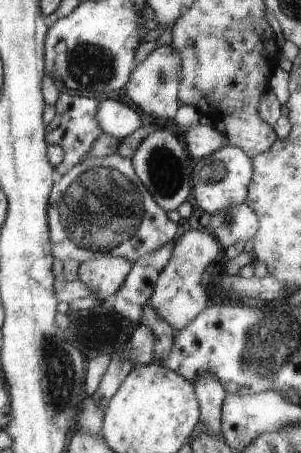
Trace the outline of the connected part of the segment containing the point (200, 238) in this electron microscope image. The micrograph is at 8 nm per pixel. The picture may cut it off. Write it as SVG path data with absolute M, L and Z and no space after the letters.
M197 229L184 232L173 240L173 243L170 259L154 284L154 292L148 300L148 305L153 307L158 316L173 330L178 331L208 305L204 286L199 283L200 275L204 273L209 262L220 256L221 248L209 232L201 232Z

